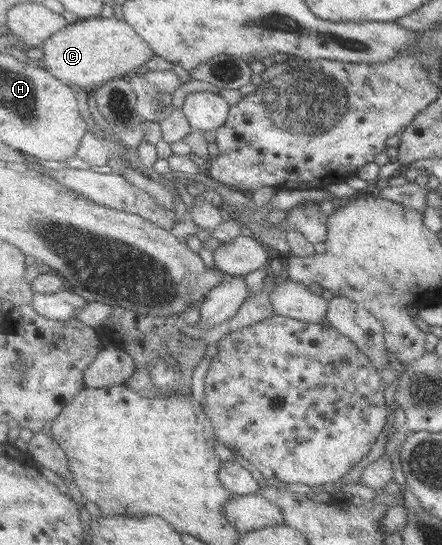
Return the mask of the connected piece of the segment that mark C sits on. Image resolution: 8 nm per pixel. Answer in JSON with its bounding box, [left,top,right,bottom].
[42,16,154,93]

